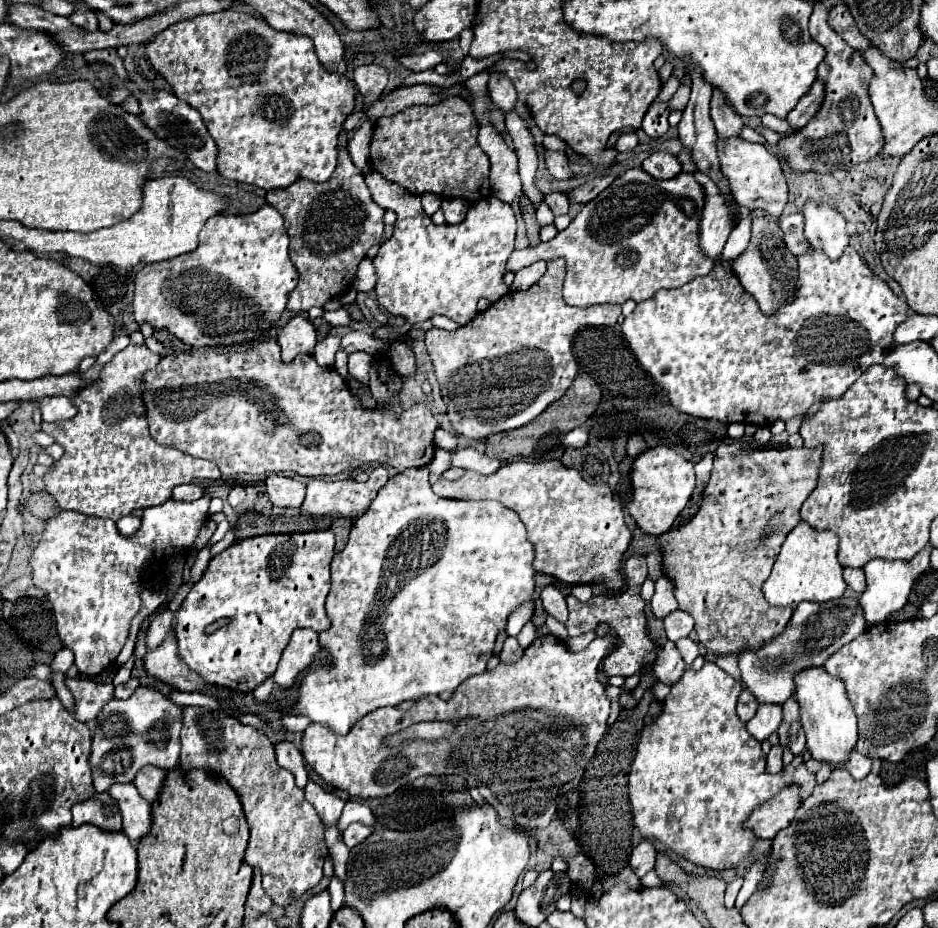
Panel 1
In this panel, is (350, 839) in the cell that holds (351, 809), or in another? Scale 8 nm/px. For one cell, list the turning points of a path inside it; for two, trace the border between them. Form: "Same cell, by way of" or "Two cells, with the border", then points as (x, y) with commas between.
Two cells, with the border (342, 835), (344, 834), (344, 831), (348, 828), (348, 825), (353, 824), (353, 822), (362, 822), (362, 824), (365, 824), (366, 826), (376, 828)

